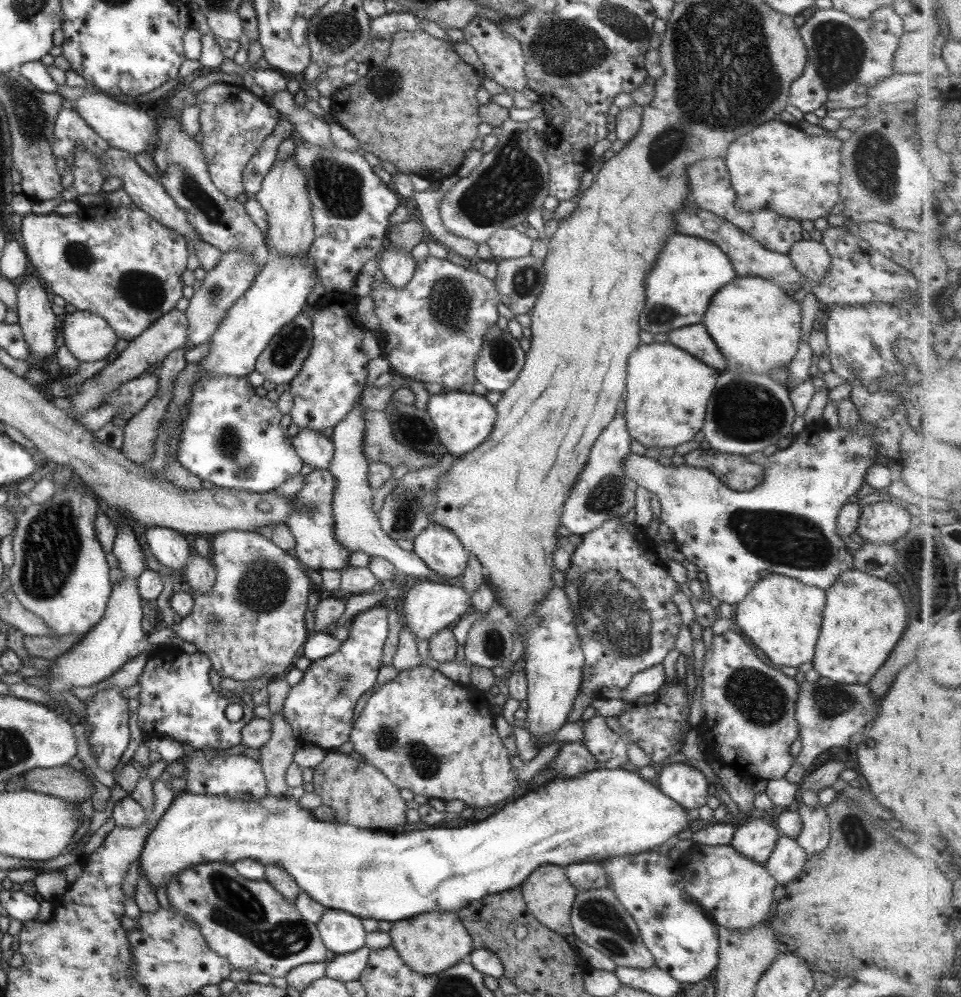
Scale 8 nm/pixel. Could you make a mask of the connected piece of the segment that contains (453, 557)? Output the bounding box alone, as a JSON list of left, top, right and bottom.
[412,522,468,578]

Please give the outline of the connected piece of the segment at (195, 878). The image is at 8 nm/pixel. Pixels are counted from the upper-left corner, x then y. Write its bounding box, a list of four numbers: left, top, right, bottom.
[166,862,325,980]

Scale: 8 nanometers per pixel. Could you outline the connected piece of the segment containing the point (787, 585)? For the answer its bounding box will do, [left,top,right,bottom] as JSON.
[732,574,825,668]

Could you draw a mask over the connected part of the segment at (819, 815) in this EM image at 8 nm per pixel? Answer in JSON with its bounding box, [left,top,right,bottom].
[794,803,829,858]

